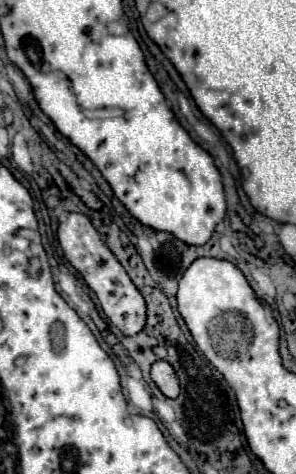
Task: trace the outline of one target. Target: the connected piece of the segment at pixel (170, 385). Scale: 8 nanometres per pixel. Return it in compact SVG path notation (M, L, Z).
M154 362L152 364L152 380L162 390L164 396L176 398L180 394L180 384L174 374L174 368L168 362Z

